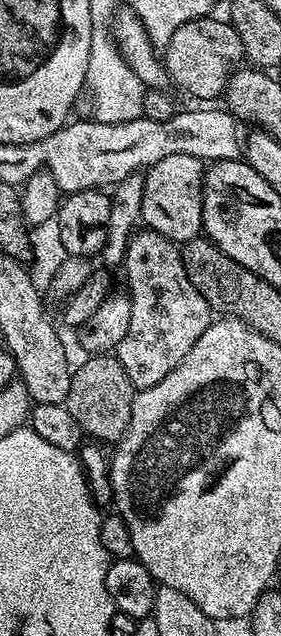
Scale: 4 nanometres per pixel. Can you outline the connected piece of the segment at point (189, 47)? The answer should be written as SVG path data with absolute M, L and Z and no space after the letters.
M215 16L195 18L179 26L172 35L172 39L163 49L163 64L170 76L172 84L177 88L188 91L197 99L205 103L212 102L213 98L220 98L230 78L232 71L244 60L243 46L241 45L240 35L237 34L234 26L228 20L215 19Z

